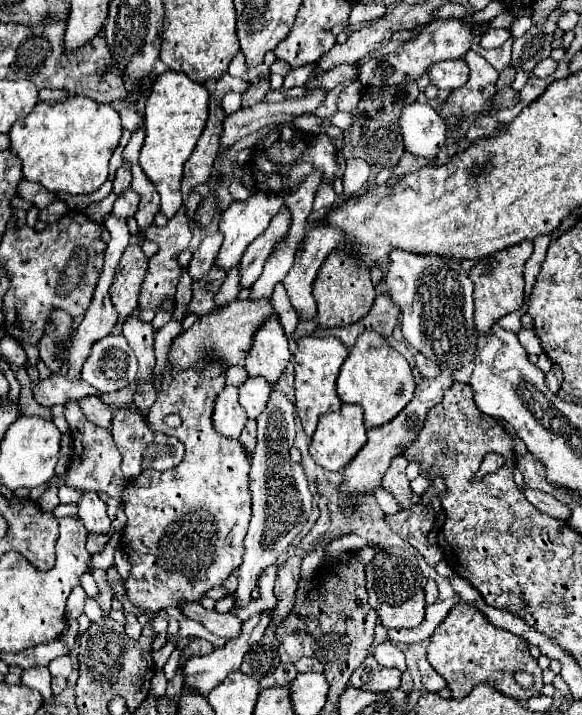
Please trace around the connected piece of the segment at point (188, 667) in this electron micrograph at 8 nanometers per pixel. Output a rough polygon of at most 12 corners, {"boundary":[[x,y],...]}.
{"boundary":[[272,609],[242,623],[240,635],[184,665],[184,689],[206,697],[238,671],[264,635]]}

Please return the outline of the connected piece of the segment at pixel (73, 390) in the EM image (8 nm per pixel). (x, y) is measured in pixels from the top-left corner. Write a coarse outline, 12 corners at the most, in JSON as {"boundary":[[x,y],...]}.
{"boundary":[[58,373],[40,379],[34,397],[44,407],[100,391]]}

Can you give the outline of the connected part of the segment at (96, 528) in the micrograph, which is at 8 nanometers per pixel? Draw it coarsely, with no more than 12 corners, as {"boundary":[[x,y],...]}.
{"boundary":[[84,493],[78,517],[88,533],[110,529],[106,503],[98,493]]}

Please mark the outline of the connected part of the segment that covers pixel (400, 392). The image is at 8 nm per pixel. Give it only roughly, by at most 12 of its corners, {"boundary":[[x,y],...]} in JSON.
{"boundary":[[366,331],[336,387],[372,429],[414,397],[408,361]]}

